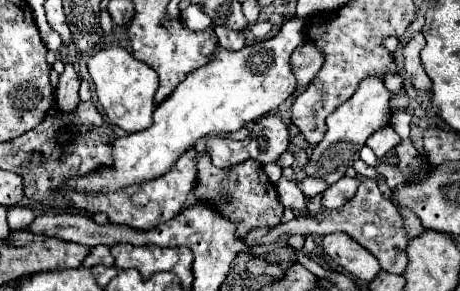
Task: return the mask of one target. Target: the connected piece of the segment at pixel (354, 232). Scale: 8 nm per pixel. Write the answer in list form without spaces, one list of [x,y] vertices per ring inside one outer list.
[[[372,179],[362,180],[355,196],[349,200],[347,205],[343,205],[341,209],[323,209],[313,217],[295,217],[289,223],[281,223],[279,227],[271,227],[271,229],[263,229],[263,231],[253,231],[251,235],[247,235],[245,243],[253,249],[255,245],[269,245],[279,241],[285,235],[329,235],[329,233],[347,233],[349,237],[353,237],[357,243],[361,243],[367,251],[371,251],[379,263],[383,271],[395,273],[395,275],[403,275],[405,267],[407,267],[407,235],[405,235],[405,227],[403,227],[403,219],[399,217],[399,213],[395,205],[390,199],[385,199],[378,188],[378,185]]]

